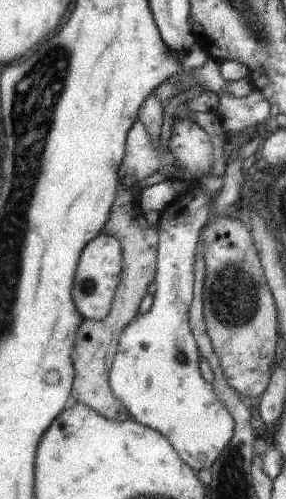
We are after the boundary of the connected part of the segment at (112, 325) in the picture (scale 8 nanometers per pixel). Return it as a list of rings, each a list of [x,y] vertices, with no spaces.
[[[118,183],[116,198],[109,212],[109,219],[102,229],[103,234],[113,236],[122,245],[122,272],[115,290],[114,304],[103,321],[85,319],[76,333],[72,353],[75,379],[72,387],[72,402],[83,402],[103,417],[115,421],[131,420],[131,414],[116,398],[109,383],[109,374],[118,350],[118,341],[124,329],[139,315],[141,299],[149,296],[149,285],[154,281],[157,267],[158,228],[152,226],[136,202],[137,186]]]

